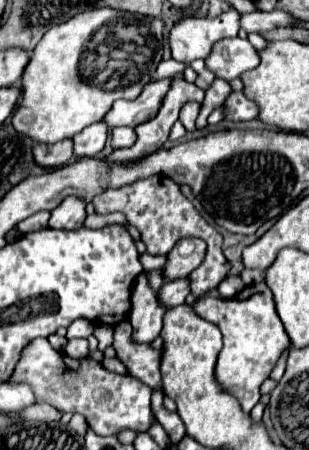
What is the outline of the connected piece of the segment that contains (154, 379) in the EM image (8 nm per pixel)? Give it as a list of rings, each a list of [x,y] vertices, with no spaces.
[[[123,320],[119,322],[119,326],[115,326],[113,348],[117,350],[119,360],[127,366],[132,377],[139,378],[152,390],[160,388],[163,391],[160,372],[163,347],[160,350],[153,350],[145,344],[135,346],[131,342],[131,324]]]

